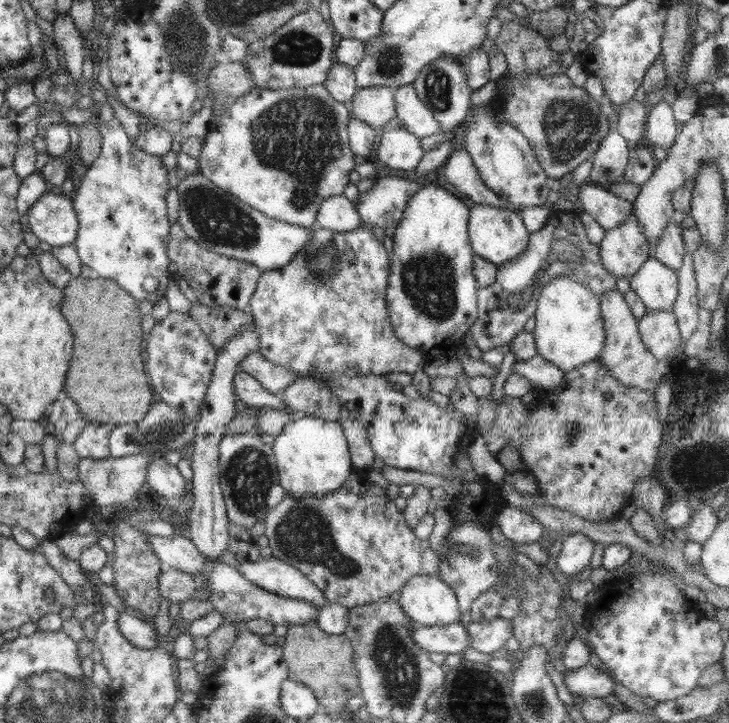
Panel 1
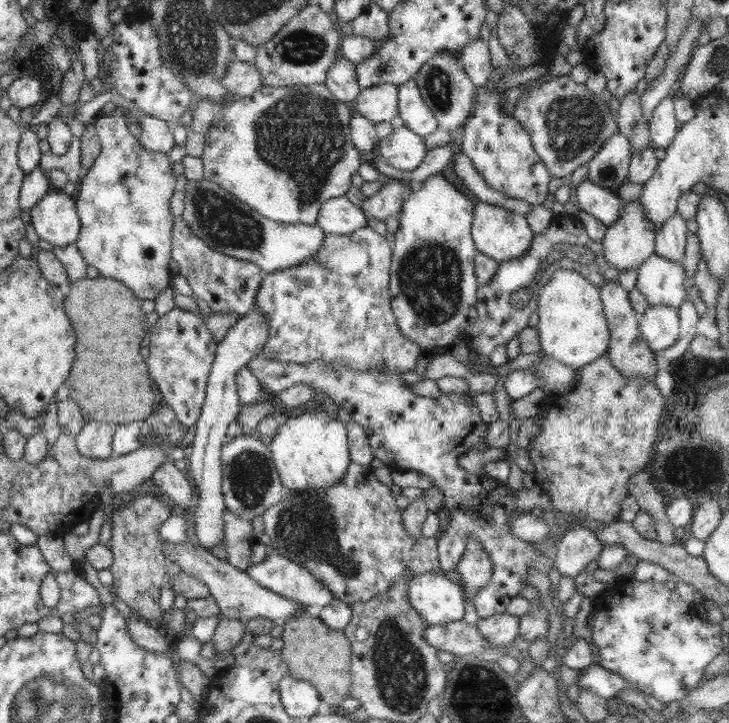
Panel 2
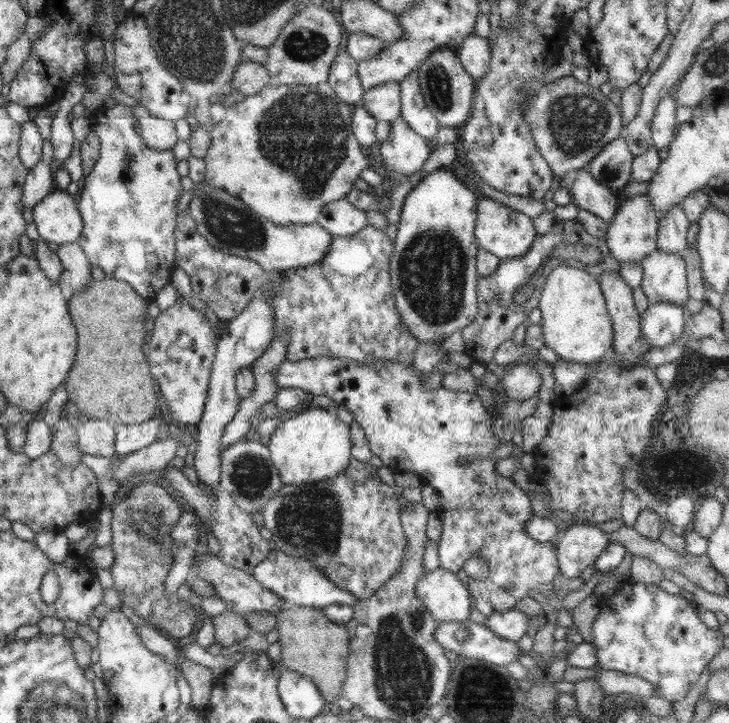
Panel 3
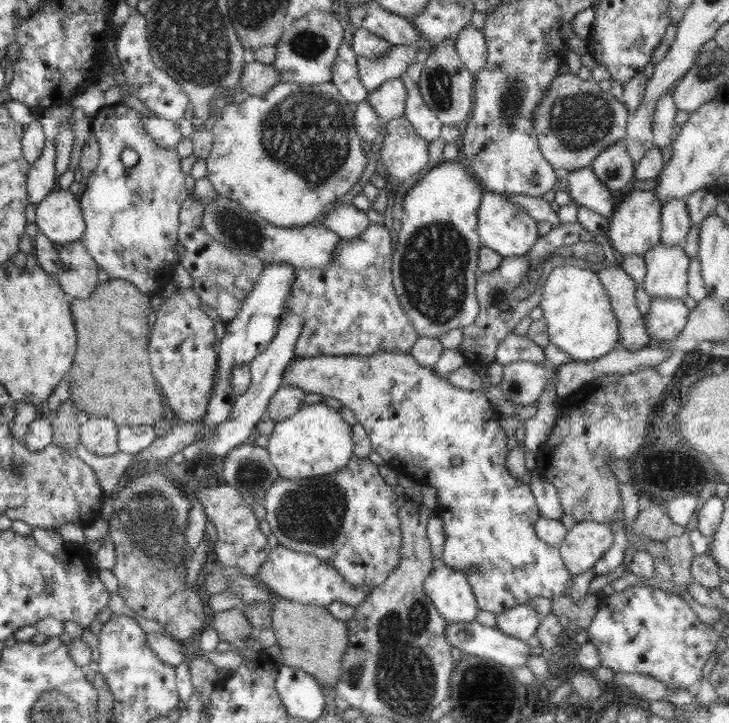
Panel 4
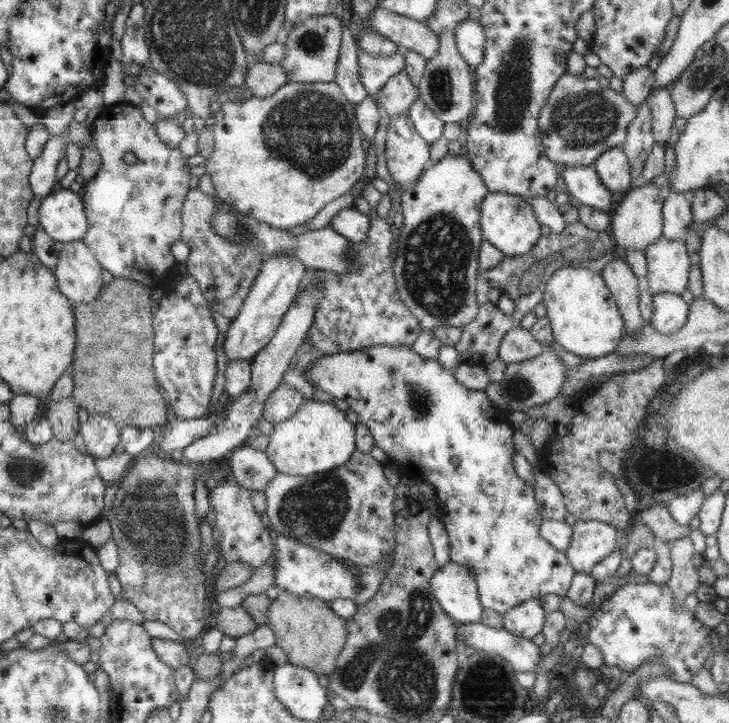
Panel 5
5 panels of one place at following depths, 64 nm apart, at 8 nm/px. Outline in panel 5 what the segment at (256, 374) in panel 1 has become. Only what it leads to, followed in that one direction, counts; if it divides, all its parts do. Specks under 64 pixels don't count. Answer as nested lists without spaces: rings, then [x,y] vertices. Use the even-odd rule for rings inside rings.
[[[378,344],[369,346],[365,350],[350,350],[335,355],[322,355],[316,359],[305,372],[307,380],[311,382],[318,390],[327,392],[330,396],[334,396],[340,400],[346,399],[349,408],[352,408],[358,414],[360,423],[365,424],[375,440],[374,445],[381,448],[384,454],[389,458],[389,462],[395,464],[399,470],[399,474],[409,477],[410,479],[428,482],[436,489],[437,501],[434,504],[433,512],[448,533],[450,540],[450,562],[464,564],[474,570],[476,575],[476,585],[478,585],[478,594],[480,602],[484,608],[492,608],[496,612],[503,615],[514,606],[518,606],[527,600],[544,596],[546,594],[557,594],[558,596],[566,596],[572,584],[576,570],[568,562],[565,552],[554,548],[547,540],[539,535],[540,524],[543,524],[542,516],[538,511],[534,489],[522,478],[519,478],[513,467],[513,456],[518,453],[513,445],[513,430],[508,423],[508,417],[494,403],[488,400],[485,391],[470,390],[466,386],[462,386],[456,378],[454,378],[453,370],[444,369],[438,358],[422,358],[416,351],[407,344],[402,346],[386,346]]]

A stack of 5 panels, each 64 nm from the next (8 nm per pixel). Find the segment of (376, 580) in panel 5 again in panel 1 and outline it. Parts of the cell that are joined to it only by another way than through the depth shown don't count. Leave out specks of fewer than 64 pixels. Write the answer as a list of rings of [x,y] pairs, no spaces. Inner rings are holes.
[[[274,556],[268,560],[260,558],[256,562],[247,562],[236,567],[248,581],[266,591],[314,605],[316,616],[327,602],[324,592],[313,586],[312,580],[306,578],[295,566]]]

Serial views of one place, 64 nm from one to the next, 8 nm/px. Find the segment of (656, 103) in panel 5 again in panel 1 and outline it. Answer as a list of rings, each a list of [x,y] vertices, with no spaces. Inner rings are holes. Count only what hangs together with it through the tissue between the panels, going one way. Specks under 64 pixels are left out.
[[[661,101],[648,110],[644,138],[649,147],[660,147],[667,151],[676,140],[680,125],[672,107]]]

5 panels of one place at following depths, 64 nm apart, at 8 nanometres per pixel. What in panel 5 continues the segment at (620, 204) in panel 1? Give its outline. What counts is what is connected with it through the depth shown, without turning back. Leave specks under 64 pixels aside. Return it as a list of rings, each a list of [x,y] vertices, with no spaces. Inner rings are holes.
[[[563,166],[562,175],[569,194],[578,205],[608,211],[612,204],[611,192],[602,184],[596,169],[586,166]]]

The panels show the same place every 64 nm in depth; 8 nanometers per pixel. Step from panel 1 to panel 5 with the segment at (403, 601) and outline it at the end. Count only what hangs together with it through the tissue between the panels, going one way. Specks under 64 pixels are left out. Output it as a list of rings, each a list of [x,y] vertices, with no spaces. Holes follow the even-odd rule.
[[[450,561],[437,569],[434,576],[432,576],[432,582],[430,582],[430,587],[432,587],[430,592],[437,598],[442,610],[458,624],[480,622],[484,607],[479,599],[474,570],[464,564]]]

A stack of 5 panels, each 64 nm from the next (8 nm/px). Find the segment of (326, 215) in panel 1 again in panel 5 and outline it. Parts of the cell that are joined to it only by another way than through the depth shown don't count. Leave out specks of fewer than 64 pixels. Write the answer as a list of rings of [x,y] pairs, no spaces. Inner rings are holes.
[[[351,206],[340,210],[332,218],[329,226],[357,247],[364,244],[364,240],[368,238],[370,221],[368,215]]]

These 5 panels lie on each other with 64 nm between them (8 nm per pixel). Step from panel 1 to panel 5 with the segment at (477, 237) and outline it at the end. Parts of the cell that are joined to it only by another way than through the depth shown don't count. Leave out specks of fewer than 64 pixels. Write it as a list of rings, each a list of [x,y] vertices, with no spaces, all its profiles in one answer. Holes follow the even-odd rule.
[[[489,192],[484,197],[480,210],[479,221],[483,239],[503,252],[505,256],[528,255],[529,250],[532,250],[541,238],[542,224],[534,216],[534,211],[527,203],[527,197],[519,194]]]

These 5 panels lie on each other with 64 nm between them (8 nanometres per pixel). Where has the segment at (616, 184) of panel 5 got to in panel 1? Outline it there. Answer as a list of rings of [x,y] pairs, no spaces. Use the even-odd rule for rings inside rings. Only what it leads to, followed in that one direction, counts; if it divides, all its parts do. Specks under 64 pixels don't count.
[[[612,129],[601,141],[592,155],[589,182],[607,187],[623,182],[623,174],[629,159],[626,139]]]

